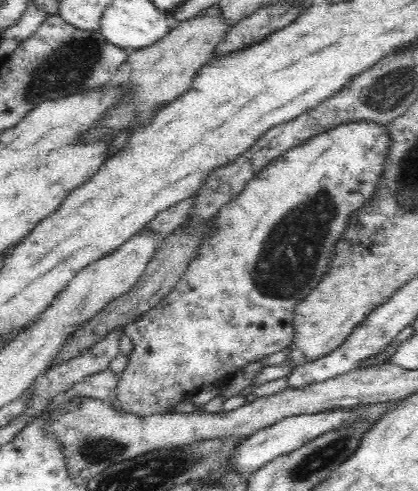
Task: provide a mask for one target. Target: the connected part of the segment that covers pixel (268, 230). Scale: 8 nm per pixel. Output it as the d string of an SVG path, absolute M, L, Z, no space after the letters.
M347 121L341 125L334 126L333 129L323 130L315 137L309 137L301 145L293 147L276 157L265 169L262 169L254 176L241 193L235 195L231 201L221 205L214 217L209 220L209 229L205 231L205 237L201 237L201 245L197 247L197 253L190 259L189 265L182 271L181 278L175 283L174 289L167 291L155 307L141 314L137 321L133 321L124 328L124 333L131 338L135 349L129 355L129 365L125 373L119 377L117 383L117 412L123 414L133 414L135 416L152 416L153 414L171 413L171 407L181 403L187 395L195 391L193 387L197 385L207 385L207 383L217 383L225 385L229 377L247 363L259 362L268 355L273 355L286 347L289 347L295 339L297 331L293 330L293 315L296 307L309 297L315 286L321 281L325 272L329 269L329 257L333 255L333 245L339 241L339 235L347 227L349 213L359 209L367 200L371 200L376 195L376 185L379 184L379 177L384 175L385 156L388 156L392 138L388 136L387 125L381 125L375 121Z

